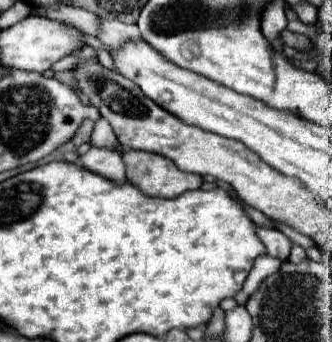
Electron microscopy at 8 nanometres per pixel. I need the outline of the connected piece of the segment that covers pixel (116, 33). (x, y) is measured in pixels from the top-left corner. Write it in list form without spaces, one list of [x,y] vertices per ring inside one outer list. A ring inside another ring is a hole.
[[[100,19],[96,39],[98,39],[102,45],[118,47],[118,43],[122,43],[124,39],[136,39],[136,37],[140,39],[136,25],[126,25],[126,23],[110,21],[110,19]]]

